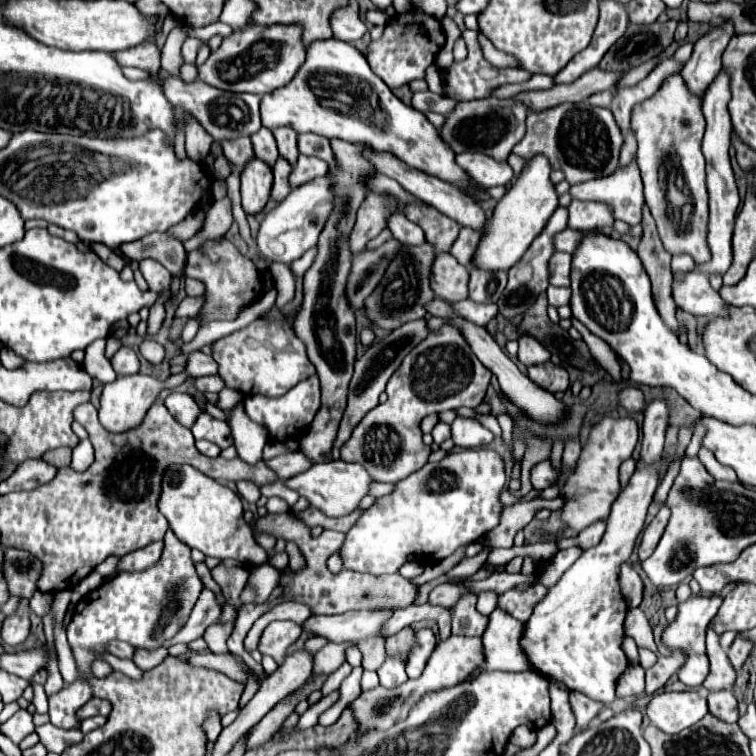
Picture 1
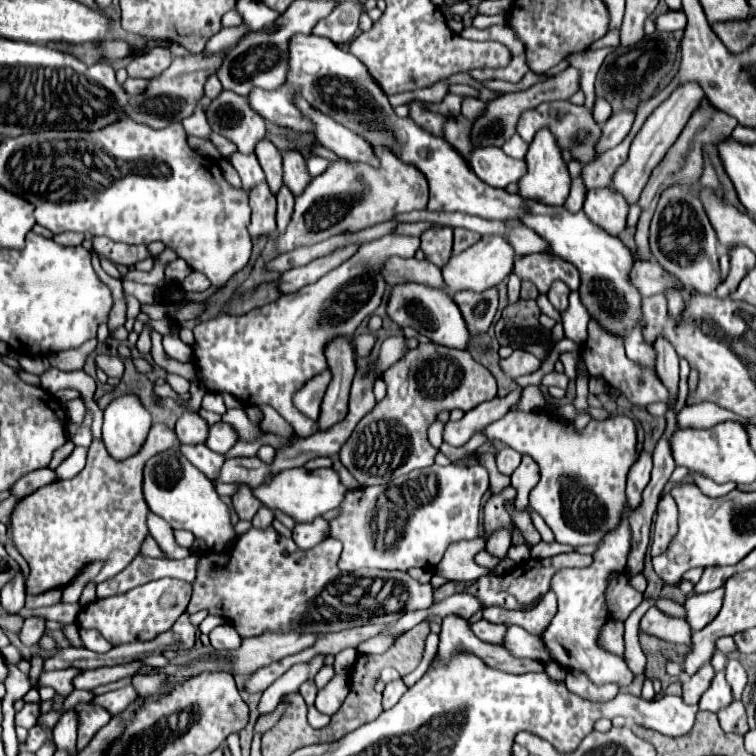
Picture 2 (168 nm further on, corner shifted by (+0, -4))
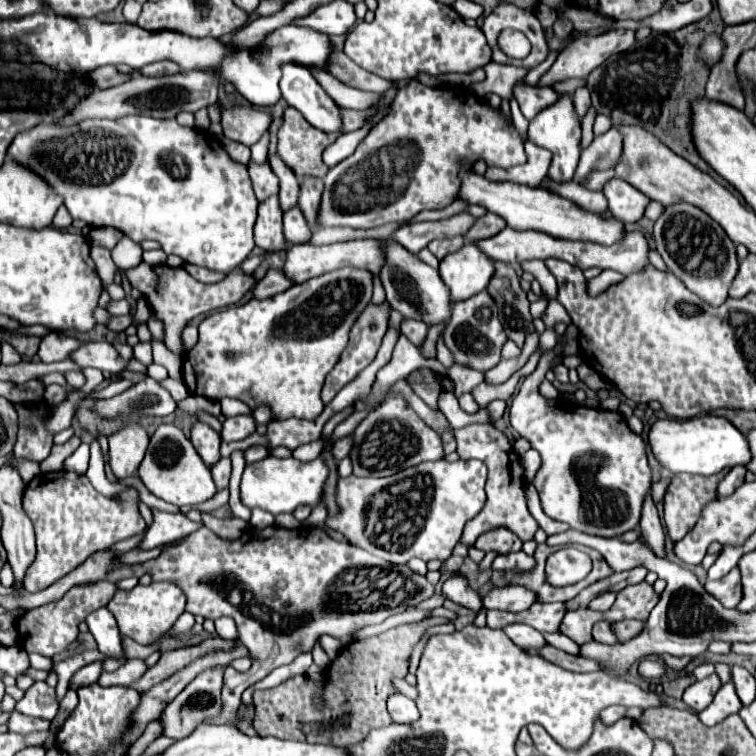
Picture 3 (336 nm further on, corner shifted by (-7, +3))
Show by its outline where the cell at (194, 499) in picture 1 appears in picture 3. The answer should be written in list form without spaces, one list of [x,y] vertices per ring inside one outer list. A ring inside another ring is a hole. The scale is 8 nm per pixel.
[[[161,423],[151,435],[145,459],[139,467],[139,477],[153,495],[177,507],[203,503],[217,493],[209,467],[203,463],[203,459],[195,451],[191,441],[183,435],[183,431],[173,423]]]

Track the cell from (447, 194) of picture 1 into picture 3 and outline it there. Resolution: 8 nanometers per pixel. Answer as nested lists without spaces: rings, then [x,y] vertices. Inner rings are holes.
[[[285,63],[281,65],[281,95],[299,109],[303,117],[321,131],[339,131],[341,117],[335,101],[323,91],[305,65]]]

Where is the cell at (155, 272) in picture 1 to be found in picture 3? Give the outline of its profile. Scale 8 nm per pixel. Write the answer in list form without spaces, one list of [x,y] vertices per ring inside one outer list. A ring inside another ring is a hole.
[[[157,249],[157,251],[145,251],[143,253],[143,261],[149,263],[149,265],[165,265],[167,255],[161,249]]]

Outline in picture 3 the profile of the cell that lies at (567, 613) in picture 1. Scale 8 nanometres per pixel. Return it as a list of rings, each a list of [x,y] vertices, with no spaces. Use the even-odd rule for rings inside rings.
[[[563,547],[547,559],[549,583],[577,583],[591,571],[591,559],[573,547]]]

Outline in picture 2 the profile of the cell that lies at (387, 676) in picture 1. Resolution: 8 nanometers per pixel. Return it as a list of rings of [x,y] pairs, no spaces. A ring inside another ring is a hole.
[[[398,678],[398,680],[392,680],[392,682],[388,682],[386,684],[386,688],[384,688],[384,700],[382,700],[382,706],[384,706],[384,710],[388,710],[388,708],[392,708],[400,698],[402,698],[402,694],[408,690],[408,686]]]

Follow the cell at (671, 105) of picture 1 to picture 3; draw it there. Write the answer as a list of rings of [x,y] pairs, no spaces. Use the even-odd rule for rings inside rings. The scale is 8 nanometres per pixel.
[[[687,203],[669,205],[665,213],[655,221],[653,239],[667,269],[679,277],[691,293],[699,295],[711,307],[719,307],[727,301],[729,285],[739,271],[735,243],[727,237],[721,225],[707,217],[707,213]]]

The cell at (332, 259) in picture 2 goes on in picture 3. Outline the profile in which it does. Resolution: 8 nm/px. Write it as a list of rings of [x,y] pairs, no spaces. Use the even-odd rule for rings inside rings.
[[[267,271],[267,275],[255,285],[253,289],[253,297],[255,299],[267,299],[273,297],[277,293],[283,293],[285,289],[289,289],[293,283],[287,281],[287,277],[283,277],[281,271]]]

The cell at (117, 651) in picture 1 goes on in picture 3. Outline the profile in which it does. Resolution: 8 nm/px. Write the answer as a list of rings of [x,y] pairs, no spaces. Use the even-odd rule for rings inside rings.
[[[97,609],[87,617],[89,631],[97,639],[101,653],[117,653],[121,649],[121,635],[117,621],[109,609]]]

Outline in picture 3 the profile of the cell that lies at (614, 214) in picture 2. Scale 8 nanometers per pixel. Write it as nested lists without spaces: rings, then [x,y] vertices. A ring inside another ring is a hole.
[[[613,177],[605,189],[603,189],[607,201],[609,201],[609,211],[623,223],[635,223],[643,217],[649,197],[639,193],[633,185],[627,185],[623,179]]]

